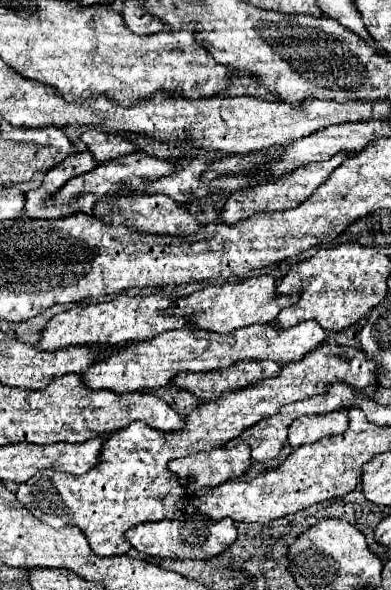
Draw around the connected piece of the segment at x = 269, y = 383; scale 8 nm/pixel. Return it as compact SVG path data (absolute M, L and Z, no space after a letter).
M319 345L315 351L307 353L303 361L285 363L277 377L263 379L251 387L239 391L227 391L215 399L201 401L187 417L185 427L173 433L155 431L145 423L131 423L123 431L115 431L107 439L107 457L101 465L85 475L73 477L69 473L59 473L53 469L41 471L29 481L19 485L17 499L43 523L59 529L63 525L77 525L95 555L113 557L125 555L131 545L125 539L125 531L145 523L177 519L187 513L189 503L185 489L181 487L175 473L167 469L167 461L185 457L197 451L209 451L213 447L225 445L229 439L237 437L243 429L255 425L257 421L275 415L283 405L325 393L327 385L335 381L345 381L355 389L363 389L375 383L375 363L367 361L363 351L341 345Z

